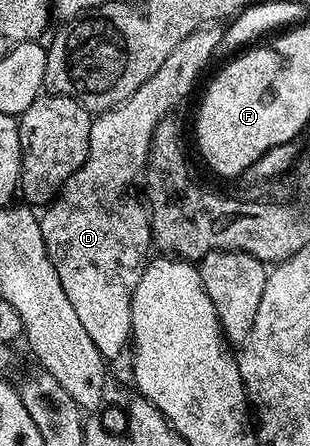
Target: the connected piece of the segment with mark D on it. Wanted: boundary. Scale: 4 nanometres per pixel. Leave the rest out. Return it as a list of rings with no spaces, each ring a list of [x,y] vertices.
[[[220,23],[204,25],[201,29],[194,30],[190,35],[186,35],[186,39],[182,39],[182,43],[178,43],[178,47],[174,47],[174,51],[170,51],[170,55],[166,58],[166,63],[162,63],[162,67],[158,67],[158,71],[154,71],[154,75],[150,75],[150,79],[146,79],[146,83],[142,83],[142,87],[138,87],[138,91],[134,91],[134,95],[127,97],[122,103],[118,103],[113,109],[106,109],[103,113],[93,116],[92,126],[90,127],[90,143],[88,144],[88,154],[84,162],[80,164],[80,168],[64,182],[64,186],[60,188],[56,195],[55,201],[51,202],[43,210],[42,216],[39,218],[40,230],[42,231],[42,239],[44,246],[48,252],[50,263],[54,267],[54,271],[58,277],[58,283],[62,283],[62,291],[66,291],[66,299],[70,299],[70,304],[74,306],[74,315],[78,315],[78,320],[82,322],[82,327],[86,331],[86,335],[90,335],[90,339],[94,343],[94,347],[98,347],[98,351],[105,359],[112,359],[120,352],[125,352],[126,346],[130,341],[132,332],[132,293],[136,289],[136,284],[142,272],[142,266],[145,264],[144,244],[149,244],[150,230],[148,227],[148,210],[145,202],[139,196],[132,194],[132,184],[137,184],[138,178],[141,176],[142,170],[148,159],[148,151],[152,145],[152,133],[156,130],[157,125],[169,116],[168,113],[188,92],[192,89],[192,84],[200,77],[200,72],[208,65],[208,60],[213,59],[219,41],[223,37],[225,26]]]

